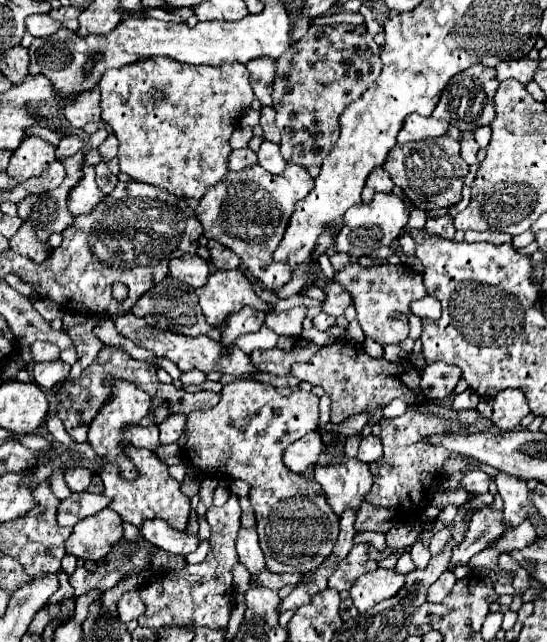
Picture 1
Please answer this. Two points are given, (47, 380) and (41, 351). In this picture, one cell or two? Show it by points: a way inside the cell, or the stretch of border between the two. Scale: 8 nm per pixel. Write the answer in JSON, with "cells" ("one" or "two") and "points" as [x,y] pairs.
{"cells":"two","points":[[33,363],[60,360]]}

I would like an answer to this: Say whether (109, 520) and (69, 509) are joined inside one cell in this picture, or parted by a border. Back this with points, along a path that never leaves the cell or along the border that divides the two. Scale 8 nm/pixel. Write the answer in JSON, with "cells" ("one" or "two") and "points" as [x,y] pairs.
{"cells":"two","points":[[72,528],[81,519],[95,515],[95,513],[109,506]]}

